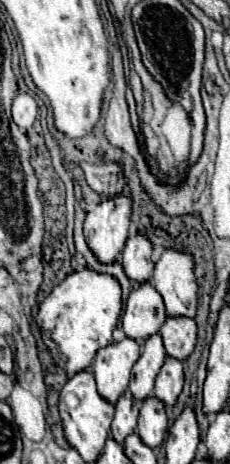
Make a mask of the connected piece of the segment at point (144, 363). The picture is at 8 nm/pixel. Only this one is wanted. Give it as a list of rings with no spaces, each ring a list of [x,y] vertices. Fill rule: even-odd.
[[[160,333],[150,335],[144,343],[142,343],[142,353],[140,359],[136,361],[134,369],[132,369],[132,377],[130,377],[130,393],[134,399],[142,401],[146,397],[152,395],[154,391],[154,379],[164,363],[166,351],[162,349],[162,337]]]

